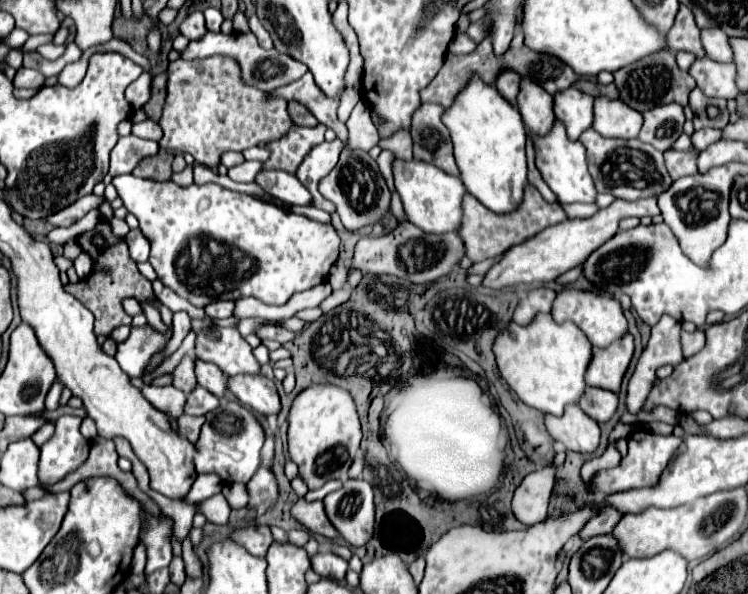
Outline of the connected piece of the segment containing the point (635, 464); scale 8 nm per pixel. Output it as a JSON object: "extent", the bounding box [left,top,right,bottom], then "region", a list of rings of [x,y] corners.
{"extent":[591,429,683,495],"region":[[[647,429],[633,431],[629,435],[629,453],[621,459],[619,467],[597,473],[593,477],[591,489],[599,495],[605,495],[605,493],[611,495],[611,493],[621,493],[621,491],[629,491],[629,489],[641,489],[641,487],[657,485],[663,469],[669,465],[671,457],[675,455],[675,451],[679,449],[681,443],[683,443],[683,437],[677,437],[677,435],[665,435],[663,437],[663,435],[655,435]]]}

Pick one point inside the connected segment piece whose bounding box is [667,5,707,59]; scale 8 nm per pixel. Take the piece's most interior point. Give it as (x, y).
(685, 36)

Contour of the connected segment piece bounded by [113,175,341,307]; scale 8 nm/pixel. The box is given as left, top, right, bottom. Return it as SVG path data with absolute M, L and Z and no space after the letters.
M117 175L113 177L113 185L129 213L139 219L141 231L151 243L149 263L159 275L159 281L197 307L209 305L213 295L203 295L203 285L193 287L189 281L177 279L177 257L191 237L209 235L211 239L239 247L253 263L253 277L239 281L237 291L241 297L253 295L267 305L283 305L293 293L317 287L327 279L331 265L339 259L341 239L331 223L313 221L245 193L235 193L213 183L179 187L173 181L159 183L135 175Z

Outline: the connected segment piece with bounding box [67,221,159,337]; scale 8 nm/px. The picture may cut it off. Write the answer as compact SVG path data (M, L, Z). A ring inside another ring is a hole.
M101 221L94 231L84 236L81 235L78 242L83 251L87 251L91 255L93 271L89 273L87 279L81 279L79 283L67 285L67 291L73 293L73 297L77 297L95 315L95 335L109 337L115 327L131 325L131 317L121 307L123 299L127 299L127 297L135 297L137 301L149 303L155 309L159 309L159 301L157 301L157 297L153 293L151 281L145 279L139 273L135 261L129 257L127 243L123 239L119 239L119 237L113 237L107 221Z

